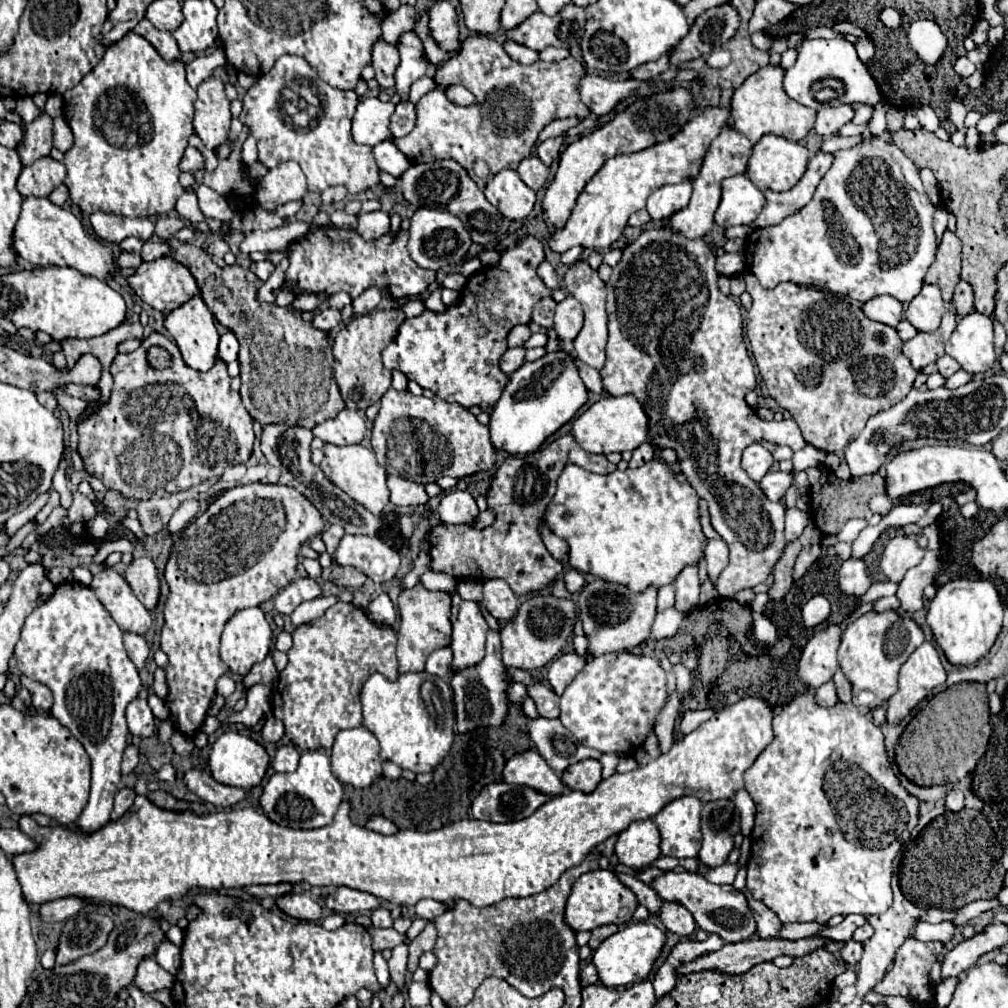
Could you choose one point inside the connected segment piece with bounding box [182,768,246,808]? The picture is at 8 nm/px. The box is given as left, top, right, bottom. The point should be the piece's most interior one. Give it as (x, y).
(201, 783)

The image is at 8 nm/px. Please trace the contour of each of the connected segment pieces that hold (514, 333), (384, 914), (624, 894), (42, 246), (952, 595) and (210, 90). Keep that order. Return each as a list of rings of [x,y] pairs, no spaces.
[[[518,324],[510,330],[508,334],[508,348],[514,348],[514,346],[522,346],[522,342],[526,340],[526,336],[530,334],[530,328],[526,324]]]
[[[376,908],[370,918],[372,918],[372,924],[378,926],[378,928],[390,928],[394,924],[388,908]]]
[[[594,870],[594,872],[586,872],[582,874],[570,892],[570,898],[566,902],[566,910],[564,910],[564,922],[574,930],[574,932],[582,932],[582,930],[594,930],[600,926],[608,926],[608,924],[618,924],[624,926],[632,920],[632,914],[638,906],[638,900],[634,896],[634,892],[630,888],[626,888],[612,870]]]
[[[24,198],[22,212],[14,228],[14,250],[36,266],[68,266],[84,276],[94,276],[104,282],[114,278],[114,272],[118,270],[114,250],[104,240],[90,236],[68,208],[56,206],[50,198]]]
[[[960,578],[938,588],[928,608],[928,624],[934,632],[934,640],[944,650],[948,662],[968,666],[990,652],[1002,628],[1002,612],[1004,606],[1000,602],[998,590],[990,580]]]
[[[210,76],[198,86],[198,100],[194,104],[194,130],[206,148],[214,150],[220,146],[230,132],[230,100],[224,92],[224,82],[216,76]]]

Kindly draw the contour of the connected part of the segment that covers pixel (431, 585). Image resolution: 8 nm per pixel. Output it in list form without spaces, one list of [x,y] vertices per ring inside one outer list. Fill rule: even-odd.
[[[424,572],[422,574],[422,586],[426,590],[432,590],[432,592],[448,592],[448,594],[454,594],[456,592],[456,582],[452,576],[446,576],[442,572]]]

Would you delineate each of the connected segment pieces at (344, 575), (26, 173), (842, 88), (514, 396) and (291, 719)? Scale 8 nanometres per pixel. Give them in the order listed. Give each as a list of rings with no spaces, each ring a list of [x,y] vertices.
[[[332,564],[330,568],[322,570],[322,580],[330,580],[344,588],[360,588],[366,582],[366,574],[356,570],[354,566],[340,566]]]
[[[52,156],[36,160],[32,166],[22,168],[18,178],[18,192],[22,196],[48,196],[64,182],[66,166]]]
[[[844,38],[832,40],[806,40],[798,50],[798,60],[786,70],[784,90],[798,104],[808,108],[822,108],[834,104],[868,104],[876,106],[880,102],[880,90],[874,78],[868,74],[866,66],[860,62],[854,44]]]
[[[548,352],[540,360],[524,362],[514,374],[490,414],[490,440],[494,448],[514,456],[536,452],[542,442],[562,428],[588,400],[588,390],[566,352]]]
[[[336,602],[320,620],[296,628],[292,636],[294,646],[288,650],[288,666],[280,672],[273,713],[284,722],[288,738],[300,750],[328,750],[340,730],[362,724],[358,694],[368,676],[380,672],[388,680],[398,678],[396,632],[376,626],[354,604]]]

